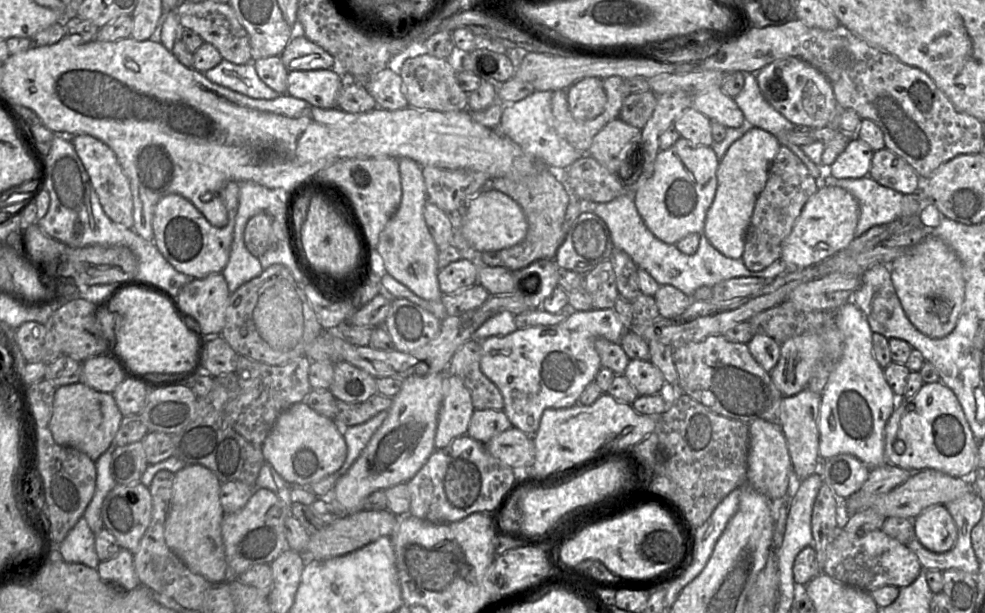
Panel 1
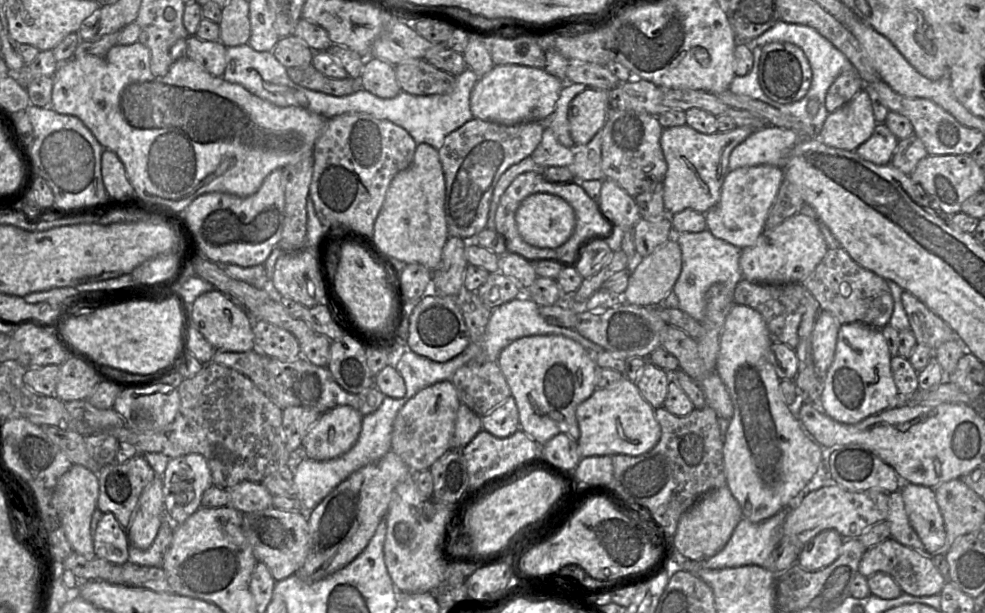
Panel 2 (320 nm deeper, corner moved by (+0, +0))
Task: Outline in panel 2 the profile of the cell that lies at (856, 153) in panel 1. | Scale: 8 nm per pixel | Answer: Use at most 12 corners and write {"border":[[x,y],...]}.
{"border":[[884,122],[855,151],[876,165],[887,165],[898,141]]}

